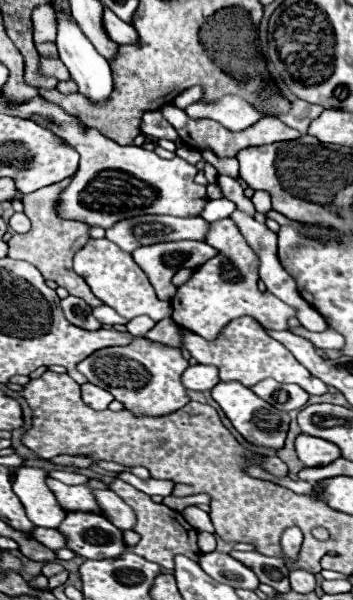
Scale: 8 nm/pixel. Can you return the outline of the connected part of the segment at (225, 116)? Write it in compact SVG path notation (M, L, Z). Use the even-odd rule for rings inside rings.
M222 97L216 103L196 101L186 107L186 115L198 119L214 119L230 131L242 131L262 117L262 113L258 113L248 101L240 97Z

